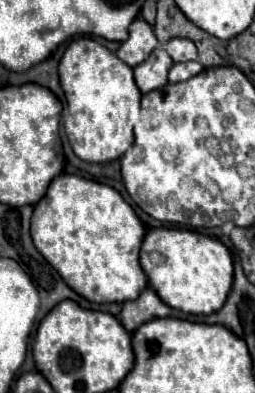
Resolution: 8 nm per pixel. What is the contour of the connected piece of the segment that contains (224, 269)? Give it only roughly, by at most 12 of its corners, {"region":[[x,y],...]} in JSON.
{"region":[[151,229],[141,267],[161,301],[221,309],[229,249],[189,229]]}

